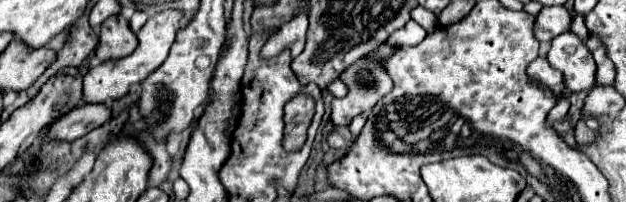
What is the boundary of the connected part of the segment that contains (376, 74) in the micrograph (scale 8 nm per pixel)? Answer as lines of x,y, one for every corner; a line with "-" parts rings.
374,57
358,59
340,75
340,79
348,87
348,95
332,99
334,127
348,127
356,115
368,117
372,107
392,89
390,75

